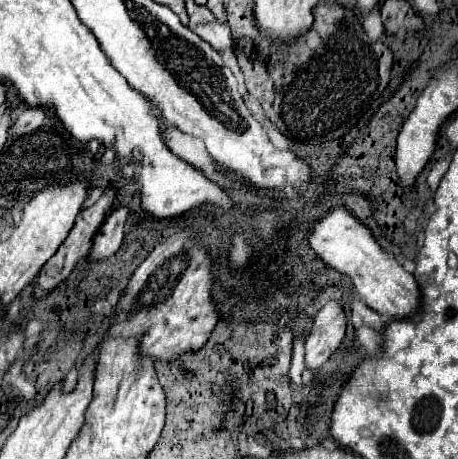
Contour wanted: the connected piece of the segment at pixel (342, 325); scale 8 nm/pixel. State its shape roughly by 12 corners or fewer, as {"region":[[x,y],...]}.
{"region":[[330,300],[306,338],[306,368],[318,370],[346,334],[340,300]]}

